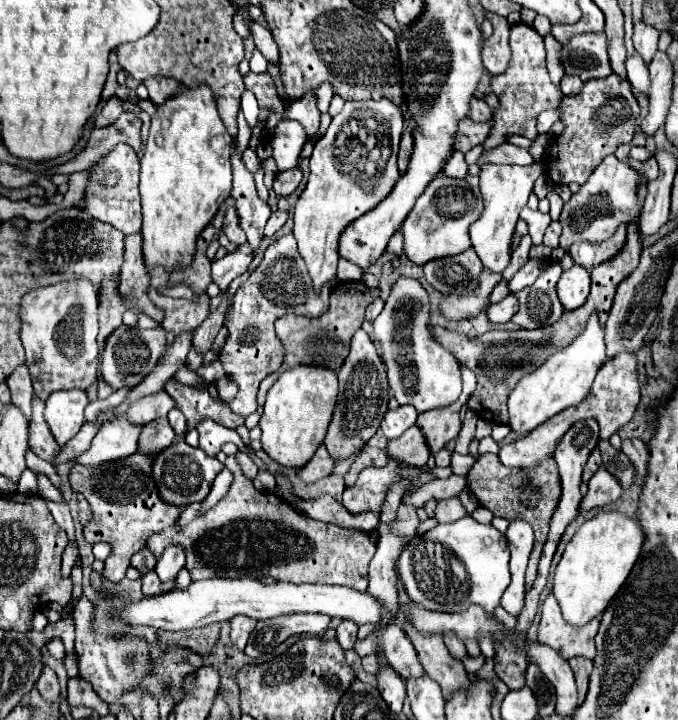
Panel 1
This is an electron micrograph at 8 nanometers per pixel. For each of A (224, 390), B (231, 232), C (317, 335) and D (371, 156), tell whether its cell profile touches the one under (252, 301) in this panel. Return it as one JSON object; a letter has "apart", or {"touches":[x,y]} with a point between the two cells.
{"A":{"touches":[236,387]},"B":"apart","C":{"touches":[299,315]},"D":{"touches":[306,267]}}

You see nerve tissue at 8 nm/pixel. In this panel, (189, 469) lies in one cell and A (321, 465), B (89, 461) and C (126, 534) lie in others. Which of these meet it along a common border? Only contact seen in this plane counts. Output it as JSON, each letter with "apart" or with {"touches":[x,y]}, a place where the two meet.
{"A":"apart","B":"apart","C":{"touches":[156,489]}}

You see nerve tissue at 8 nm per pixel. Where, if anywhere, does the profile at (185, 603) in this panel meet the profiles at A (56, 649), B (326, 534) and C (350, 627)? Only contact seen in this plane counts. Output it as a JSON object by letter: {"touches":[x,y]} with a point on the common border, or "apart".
{"A":"apart","B":{"touches":[322,584]},"C":{"touches":[351,619]}}

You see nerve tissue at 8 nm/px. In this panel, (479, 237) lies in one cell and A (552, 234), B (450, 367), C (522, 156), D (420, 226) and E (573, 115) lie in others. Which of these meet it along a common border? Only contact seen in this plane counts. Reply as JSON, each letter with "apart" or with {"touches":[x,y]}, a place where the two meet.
{"A":"apart","B":"apart","C":{"touches":[508,164]},"D":{"touches":[478,217]},"E":{"touches":[543,167]}}

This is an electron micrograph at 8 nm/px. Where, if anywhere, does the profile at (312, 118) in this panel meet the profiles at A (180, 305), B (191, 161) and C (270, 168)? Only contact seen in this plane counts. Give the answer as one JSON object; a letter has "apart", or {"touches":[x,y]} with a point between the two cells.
{"A":"apart","B":"apart","C":"apart"}

